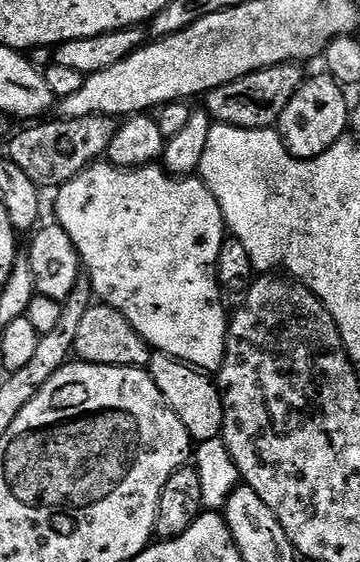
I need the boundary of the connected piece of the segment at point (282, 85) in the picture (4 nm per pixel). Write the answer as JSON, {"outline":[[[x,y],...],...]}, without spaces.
{"outline":[[[289,61],[283,65],[252,71],[252,75],[232,79],[232,83],[224,83],[224,87],[216,87],[211,93],[205,94],[204,108],[209,113],[211,122],[220,125],[245,129],[269,129],[277,126],[284,107],[288,107],[292,95],[300,91],[304,80],[302,69],[301,64]]]}

